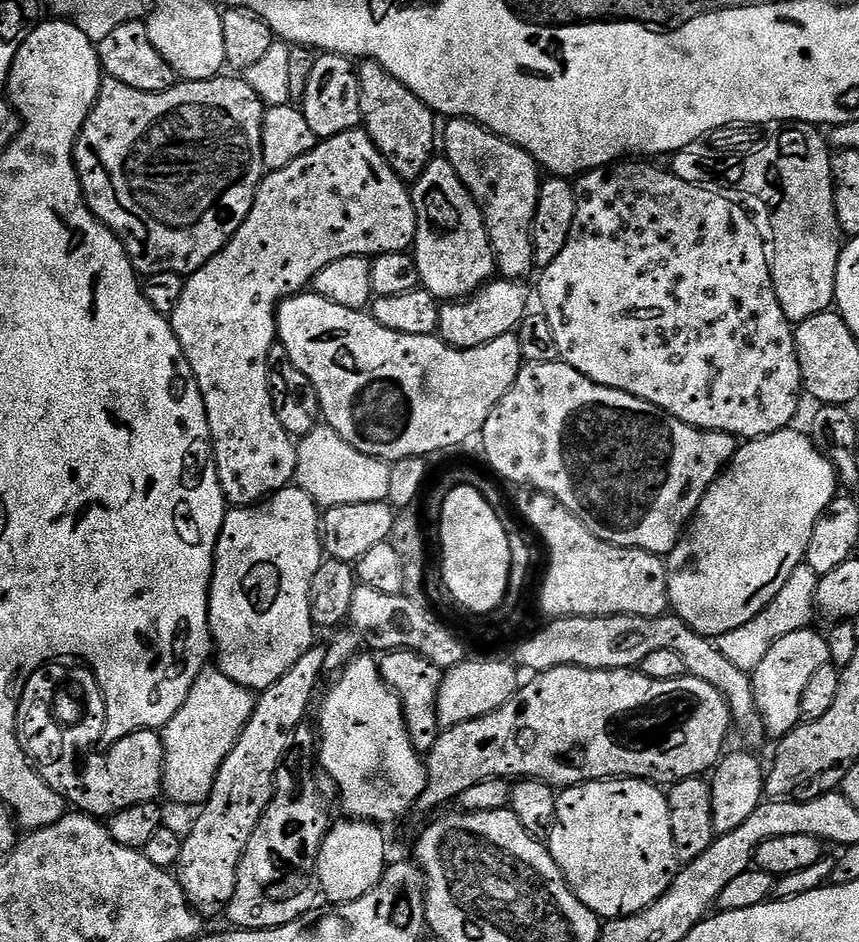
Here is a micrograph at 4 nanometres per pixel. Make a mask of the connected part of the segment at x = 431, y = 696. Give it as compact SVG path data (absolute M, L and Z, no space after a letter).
M401 648L396 652L383 653L378 663L382 678L395 690L396 696L402 702L404 721L417 752L427 754L438 742L442 731L438 718L438 696L444 681L444 672L425 656L419 656L417 652Z

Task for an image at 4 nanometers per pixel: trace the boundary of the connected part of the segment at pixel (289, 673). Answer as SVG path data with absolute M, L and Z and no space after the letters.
M314 646L274 682L265 692L256 696L256 705L250 714L250 722L240 735L240 741L226 754L226 762L222 762L220 773L214 778L214 786L210 790L207 800L204 801L192 829L184 836L184 845L178 865L178 879L182 890L186 894L188 903L201 917L216 916L227 913L230 902L234 898L234 886L238 882L238 866L242 862L242 854L258 826L258 822L264 816L266 806L270 806L272 795L276 789L276 771L286 754L290 750L290 742L294 742L294 734L305 723L304 715L308 707L317 699L316 687L320 684L320 675L326 672L327 647Z

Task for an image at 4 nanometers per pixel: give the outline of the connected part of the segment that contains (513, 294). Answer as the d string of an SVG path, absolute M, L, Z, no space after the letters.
M493 278L465 299L441 303L438 329L440 339L456 348L477 348L486 342L494 342L494 338L502 334L516 332L530 312L526 285L519 280Z

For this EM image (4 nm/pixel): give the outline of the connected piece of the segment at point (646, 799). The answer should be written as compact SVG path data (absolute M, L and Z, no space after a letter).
M613 778L610 780L592 780L588 784L576 784L573 788L563 789L556 798L556 821L552 824L552 831L546 837L548 852L554 858L554 862L562 870L566 882L572 887L575 894L587 908L600 917L601 921L617 920L623 916L633 916L642 910L646 910L672 884L678 871L676 859L676 847L670 830L670 810L668 809L668 798L663 787L657 786L647 780L634 780L631 778Z

